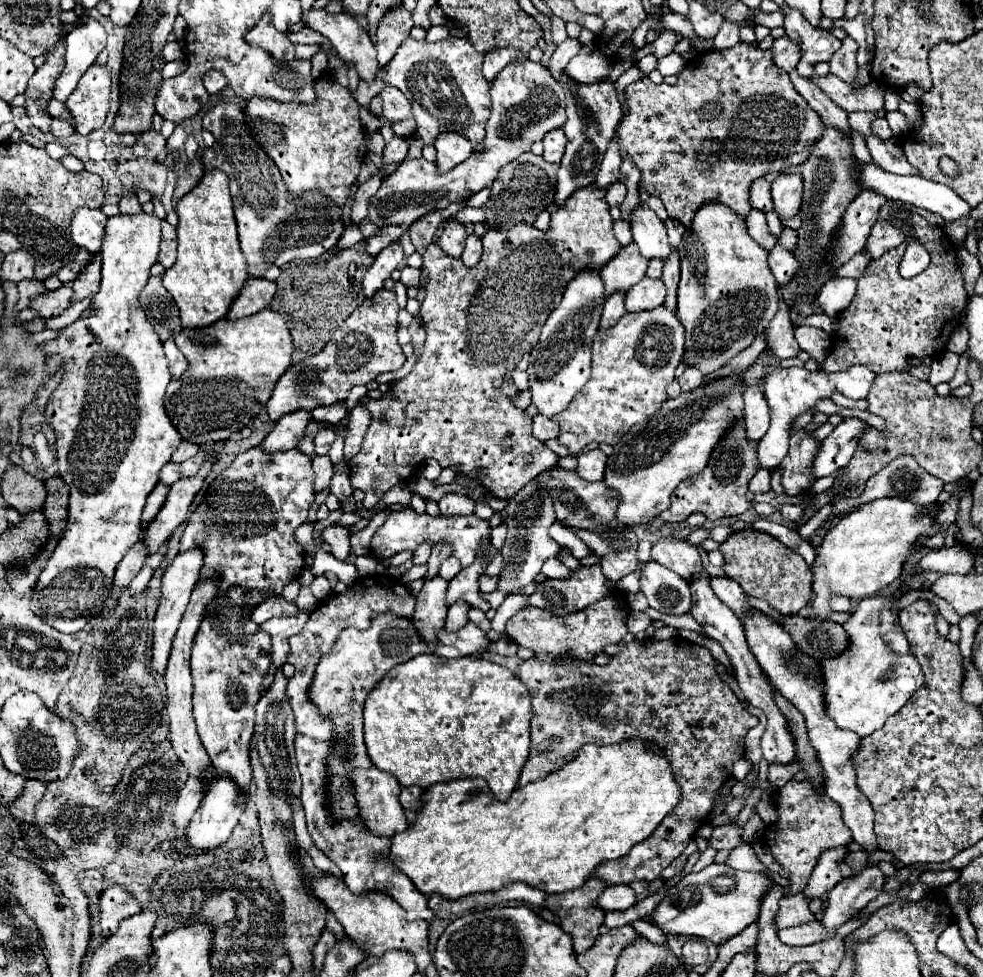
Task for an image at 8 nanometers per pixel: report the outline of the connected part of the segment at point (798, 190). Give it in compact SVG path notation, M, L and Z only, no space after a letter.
M779 174L777 180L771 184L771 198L773 198L773 212L779 218L793 218L801 208L801 194L803 194L803 178L795 174Z

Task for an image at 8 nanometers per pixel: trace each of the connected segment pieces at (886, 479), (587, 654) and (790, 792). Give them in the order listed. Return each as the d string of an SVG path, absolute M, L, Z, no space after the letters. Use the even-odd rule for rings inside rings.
M899 456L889 466L885 466L883 470L879 470L879 474L875 474L875 476L871 476L867 480L865 492L859 498L847 498L847 502L839 502L839 506L833 506L833 512L831 512L829 520L835 518L837 514L849 510L851 506L861 506L861 504L877 500L877 498L903 498L903 500L909 500L915 506L923 508L923 506L929 506L929 504L937 502L937 496L941 494L941 490L943 490L943 482L939 478L935 478L933 474L929 474L927 470L923 470L915 462L915 458L911 458L911 456Z
M615 590L615 594L611 594L607 600L599 600L593 606L567 616L553 616L541 608L527 606L507 622L507 634L519 646L533 650L535 658L541 662L551 662L551 664L553 662L559 664L563 660L593 662L593 658L601 654L605 646L619 644L627 634L629 610L621 606L621 602L615 598L625 598L625 594Z
M789 780L779 790L779 800L775 802L775 806L779 812L779 820L777 824L765 828L761 838L763 842L769 840L765 842L765 846L769 846L777 864L789 872L789 884L785 896L791 896L805 890L811 872L825 850L845 846L851 842L851 830L843 826L839 806L835 806L831 798L815 798L815 790L809 782Z

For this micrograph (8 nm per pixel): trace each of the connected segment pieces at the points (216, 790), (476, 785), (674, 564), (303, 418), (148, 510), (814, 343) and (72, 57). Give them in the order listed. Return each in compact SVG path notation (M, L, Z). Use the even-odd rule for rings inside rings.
M215 778L211 790L207 792L207 798L195 812L195 818L191 818L191 824L187 828L187 844L197 850L215 850L217 846L225 844L235 824L239 822L241 812L245 810L243 806L245 806L245 794L239 794L239 790L235 790L235 786L227 782L227 778Z
M627 740L621 744L613 744L613 746L595 746L595 744L585 744L579 754L567 762L565 766L561 766L559 770L555 770L553 774L549 774L545 780L535 780L523 788L517 788L511 798L507 802L499 802L487 782L483 778L465 778L465 780L451 780L451 782L443 782L443 784L435 784L431 788L427 788L421 796L421 810L417 810L417 820L413 826L409 826L405 832L399 832L391 838L391 848L389 848L389 856L395 856L391 860L391 864L401 870L413 884L417 890L421 890L425 896L431 894L439 894L447 900L459 900L463 896L469 894L479 894L479 892L495 892L501 890L507 884L513 882L527 882L529 886L535 886L547 894L561 894L561 892L571 892L575 888L579 888L585 878L589 878L595 870L597 864L605 862L605 860L615 860L625 856L635 844L643 842L659 824L661 820L673 810L673 806L679 802L681 790L677 786L677 782L673 780L673 772L671 766L667 762L667 758L663 754L651 752L647 748L647 744L643 744L643 740Z
M665 538L653 544L651 558L659 564L671 568L679 576L687 578L689 582L695 578L695 574L703 572L703 562L697 552L697 546L687 544L683 538Z
M291 412L285 414L283 418L279 418L273 426L273 430L265 436L265 440L257 446L265 452L279 452L279 450L291 450L299 444L299 440L303 438L303 430L307 426L307 422L311 420L309 412Z
M157 484L155 490L147 496L147 504L145 504L145 510L143 510L143 526L155 518L155 514L161 510L165 498L167 498L167 492L169 492L169 486L165 484Z
M797 326L795 338L803 350L807 350L813 358L819 358L819 364L823 364L823 358L827 356L827 342L829 342L827 332L813 326Z
M87 12L79 16L79 26L75 26L67 38L67 64L55 82L53 98L65 102L75 90L81 74L95 62L99 52L105 48L105 28L91 18Z

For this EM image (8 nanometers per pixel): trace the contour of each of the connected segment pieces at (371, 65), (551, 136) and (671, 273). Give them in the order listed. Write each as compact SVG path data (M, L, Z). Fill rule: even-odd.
M307 10L303 14L303 20L307 22L309 28L317 30L319 34L323 34L339 50L339 56L341 56L341 60L347 66L355 66L357 76L363 82L375 82L377 80L377 74L383 70L383 66L375 58L375 44L371 42L369 34L357 24L355 18L351 18L349 14L343 14L343 12L339 12L339 14L327 14L325 10Z
M563 128L551 130L551 132L543 138L543 146L545 146L543 158L545 158L547 162L561 162L561 156L563 156L563 152L565 152L565 142L567 142L567 138L565 138Z
M673 248L673 254L669 260L665 260L663 276L661 276L665 288L667 288L667 298L665 298L665 308L669 308L673 314L677 314L677 284L679 284L679 256L677 250Z

